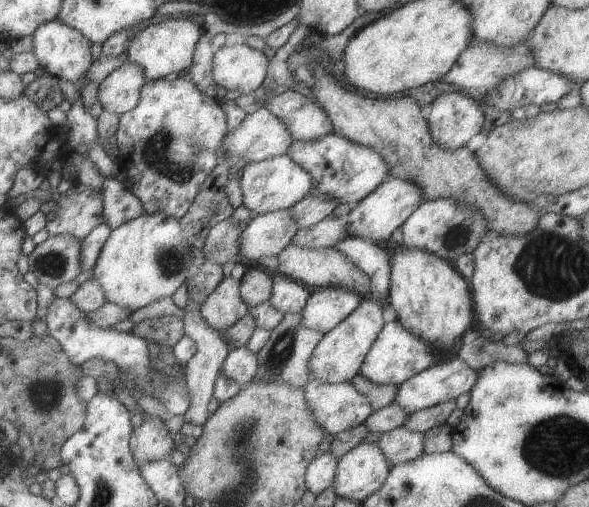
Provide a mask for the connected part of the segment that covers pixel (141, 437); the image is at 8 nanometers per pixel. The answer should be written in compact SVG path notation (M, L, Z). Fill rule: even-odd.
M151 417L134 429L130 437L134 460L139 465L160 459L169 460L175 450L173 437L160 417Z

